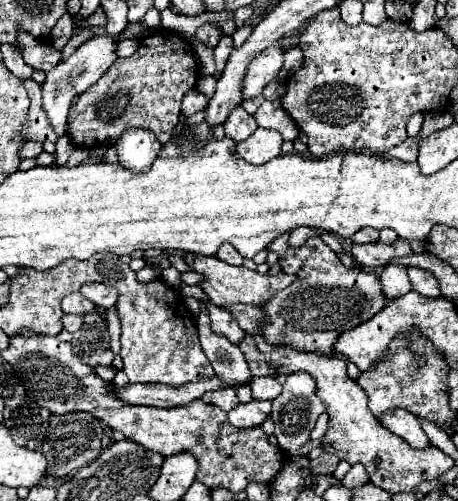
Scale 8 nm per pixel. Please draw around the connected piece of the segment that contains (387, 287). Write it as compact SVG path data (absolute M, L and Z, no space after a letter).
M396 263L386 265L384 271L380 273L380 281L382 281L384 295L386 295L388 299L402 297L402 295L406 295L406 293L412 289L404 265L396 265Z

